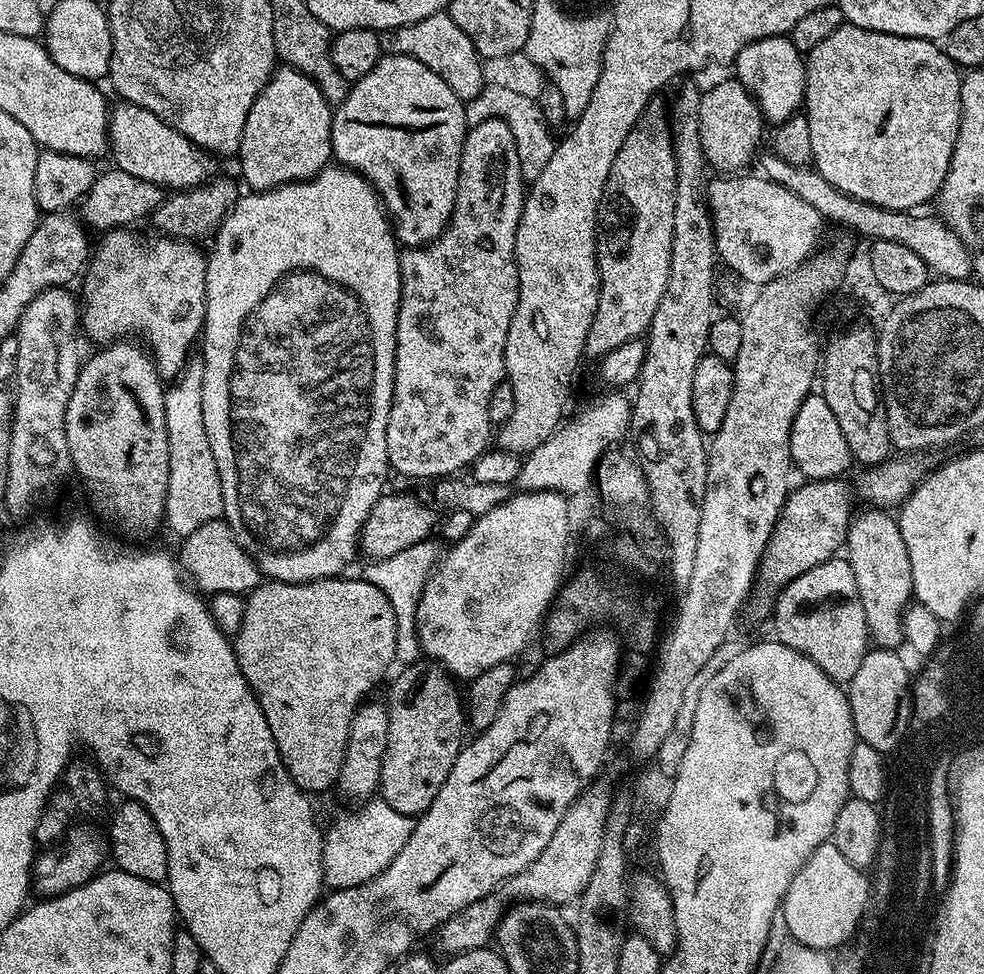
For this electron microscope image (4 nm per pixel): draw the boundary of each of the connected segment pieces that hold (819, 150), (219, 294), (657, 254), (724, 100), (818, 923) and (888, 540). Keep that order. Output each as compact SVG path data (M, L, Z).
M845 22L830 38L818 42L814 50L806 54L804 62L806 74L806 86L804 88L803 115L810 122L810 150L812 151L812 164L822 178L826 178L831 186L844 192L845 196L853 196L867 204L882 206L886 210L898 210L899 212L912 212L919 204L927 200L935 201L940 195L940 187L951 167L952 155L954 154L955 142L958 138L960 120L960 80L961 69L945 54L939 43L922 38L906 38L898 34L882 34L874 30L866 30L862 26L854 26Z
M329 166L323 168L318 175L310 180L298 180L294 184L284 184L280 188L271 188L268 192L249 191L241 195L232 208L232 213L220 224L220 229L214 233L211 241L212 252L207 253L208 269L206 270L206 314L204 315L204 331L202 333L202 355L204 358L204 377L202 378L202 422L206 426L206 434L210 438L210 450L214 450L214 462L218 466L218 474L222 482L222 502L224 515L222 519L230 526L238 546L246 554L250 554L252 561L260 567L261 573L269 580L281 580L287 584L304 584L307 580L325 580L331 576L339 576L344 567L358 556L358 537L364 528L370 510L376 505L381 496L385 495L384 479L390 476L390 465L386 454L386 426L392 405L392 391L394 390L394 362L396 361L396 323L398 322L398 306L400 305L400 291L402 278L400 277L400 253L398 241L394 235L393 225L386 215L384 205L376 191L372 189L364 177L353 172L351 168L343 166Z
M653 102L645 108L643 116L637 120L630 135L622 142L622 150L618 150L614 166L610 166L610 174L604 183L596 233L596 261L600 275L598 310L594 314L594 322L586 338L585 357L603 358L618 346L631 340L639 340L648 332L670 276L675 188L675 150L669 117L666 115L665 105L663 108L659 102Z
M729 78L720 80L712 89L705 91L698 107L698 128L701 131L702 150L713 169L720 174L736 174L757 155L760 135L766 129L766 121L760 115L760 105L751 92L742 86L739 80Z
M831 842L818 846L814 854L798 870L794 882L790 882L790 890L786 890L784 903L782 905L782 924L788 927L788 932L793 941L797 944L804 944L806 947L838 946L839 940L844 940L848 932L852 932L852 924L856 924L856 916L860 916L860 900L864 900L864 883L869 879L861 869L854 867L846 858L842 858L842 853L838 851L838 846Z
M875 506L869 509L869 512L857 511L852 517L846 559L850 570L854 570L854 582L858 582L858 598L862 598L869 637L879 647L896 650L904 639L904 612L913 599L910 554L906 554L897 517Z

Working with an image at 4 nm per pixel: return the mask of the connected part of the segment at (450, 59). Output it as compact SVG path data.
M447 11L438 14L430 14L430 18L422 18L422 22L410 22L406 26L388 28L385 32L379 33L380 50L386 56L409 56L418 58L422 66L430 66L454 94L462 101L469 101L486 85L484 78L484 64L474 42L466 38L465 32L458 27L458 22L448 16Z

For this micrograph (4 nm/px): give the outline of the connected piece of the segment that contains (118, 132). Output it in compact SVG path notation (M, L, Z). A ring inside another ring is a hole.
M116 102L108 114L108 148L111 163L134 178L159 184L164 190L197 188L213 179L217 161L209 153L191 144L178 130L174 130L162 118L150 114L137 104ZM213 171L213 172L212 172ZM172 188L172 189L169 189Z

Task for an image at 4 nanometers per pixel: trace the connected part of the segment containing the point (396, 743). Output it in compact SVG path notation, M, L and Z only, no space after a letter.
M417 662L403 669L404 673L392 684L388 692L386 707L390 718L390 734L386 738L386 754L382 758L382 774L380 775L379 795L398 814L419 817L434 802L438 790L442 790L442 782L450 774L454 762L462 747L460 735L466 729L466 708L462 703L462 692L455 688L453 677L449 676L435 662Z

